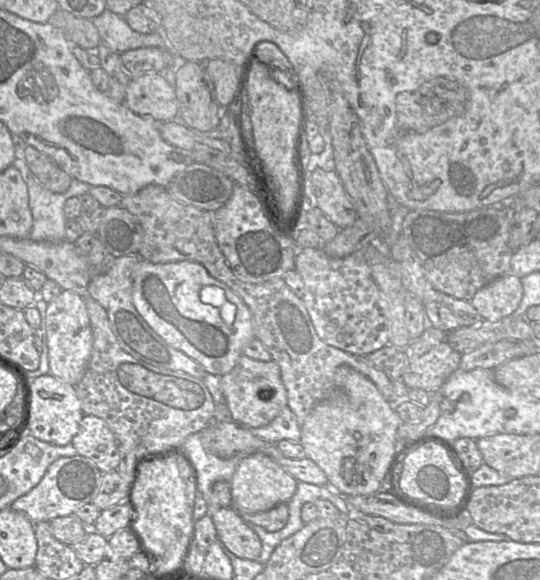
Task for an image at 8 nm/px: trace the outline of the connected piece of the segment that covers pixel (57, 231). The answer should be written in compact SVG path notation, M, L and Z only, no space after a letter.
M33 173L26 178L26 185L29 208L33 217L33 226L28 237L33 241L66 240L65 202L72 197L80 197L88 193L91 185L72 179L66 192L53 193L44 188Z

